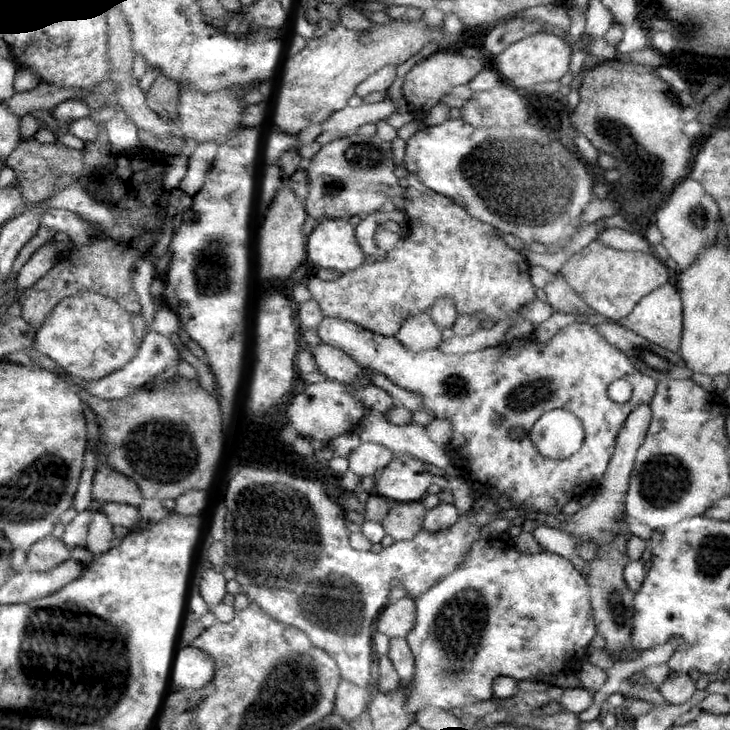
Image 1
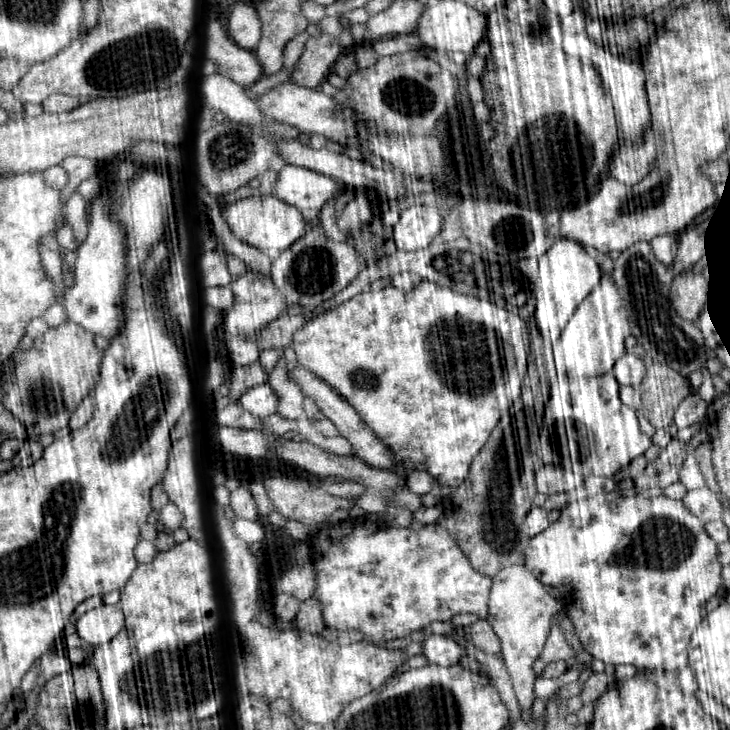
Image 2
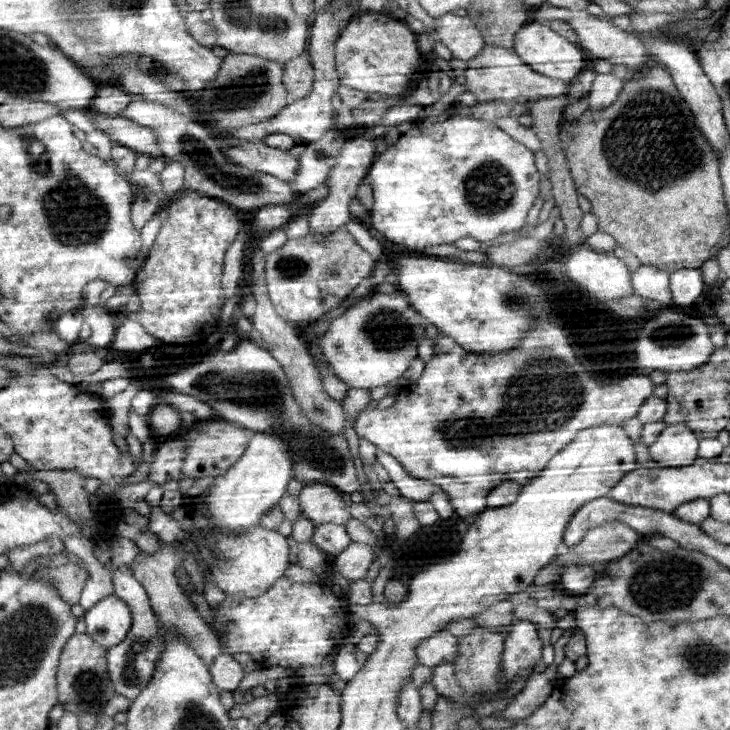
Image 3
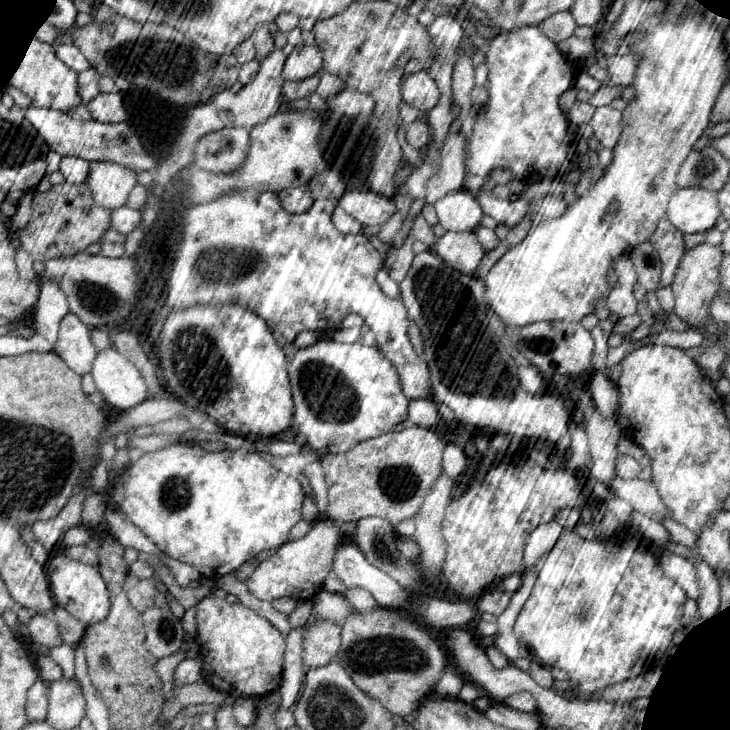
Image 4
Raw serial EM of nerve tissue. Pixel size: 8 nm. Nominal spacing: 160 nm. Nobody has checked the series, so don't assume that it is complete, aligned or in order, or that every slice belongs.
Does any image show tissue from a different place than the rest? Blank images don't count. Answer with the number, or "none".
none

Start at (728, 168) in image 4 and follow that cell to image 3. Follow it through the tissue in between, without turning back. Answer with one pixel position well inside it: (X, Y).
(132, 665)

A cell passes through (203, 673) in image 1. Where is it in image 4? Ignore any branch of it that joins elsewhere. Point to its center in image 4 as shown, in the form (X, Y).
(691, 208)

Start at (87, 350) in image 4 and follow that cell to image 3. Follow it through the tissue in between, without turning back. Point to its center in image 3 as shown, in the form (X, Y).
(649, 282)

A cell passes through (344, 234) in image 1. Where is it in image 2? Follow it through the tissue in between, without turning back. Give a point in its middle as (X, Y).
(262, 221)

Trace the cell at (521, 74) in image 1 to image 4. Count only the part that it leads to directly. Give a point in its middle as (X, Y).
(77, 586)

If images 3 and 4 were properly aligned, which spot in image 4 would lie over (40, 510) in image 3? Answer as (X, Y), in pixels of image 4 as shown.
(720, 342)

